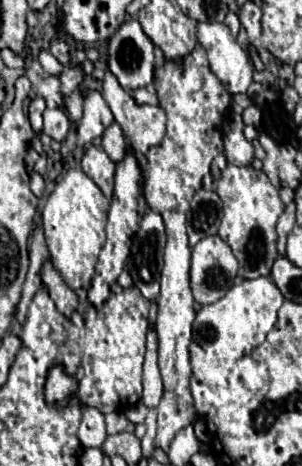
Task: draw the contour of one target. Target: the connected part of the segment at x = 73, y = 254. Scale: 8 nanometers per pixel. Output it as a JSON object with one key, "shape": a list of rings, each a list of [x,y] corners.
{"shape":[[[68,168],[62,172],[56,188],[44,204],[42,226],[52,264],[68,284],[76,286],[80,282],[78,288],[88,290],[96,272],[94,266],[98,262],[98,254],[106,242],[106,222],[108,198],[100,192],[100,188],[80,168]]]}

